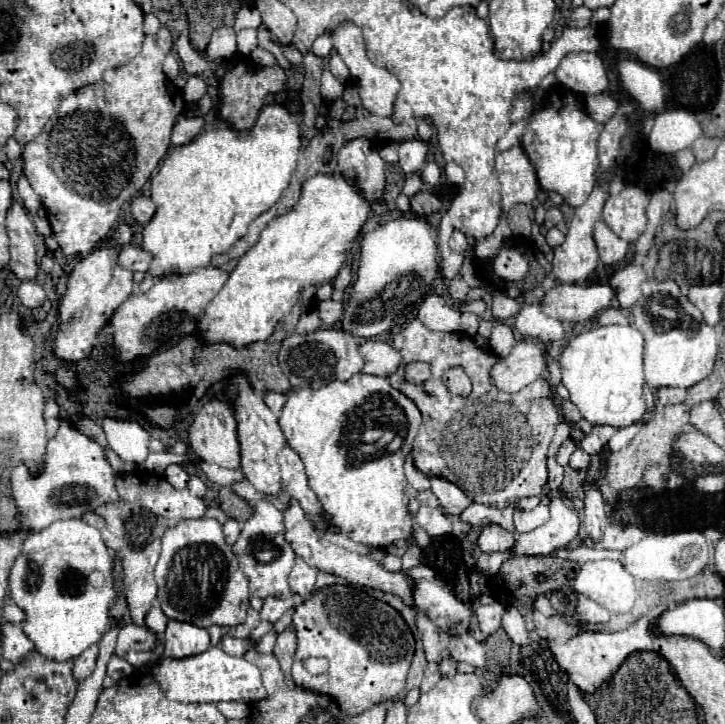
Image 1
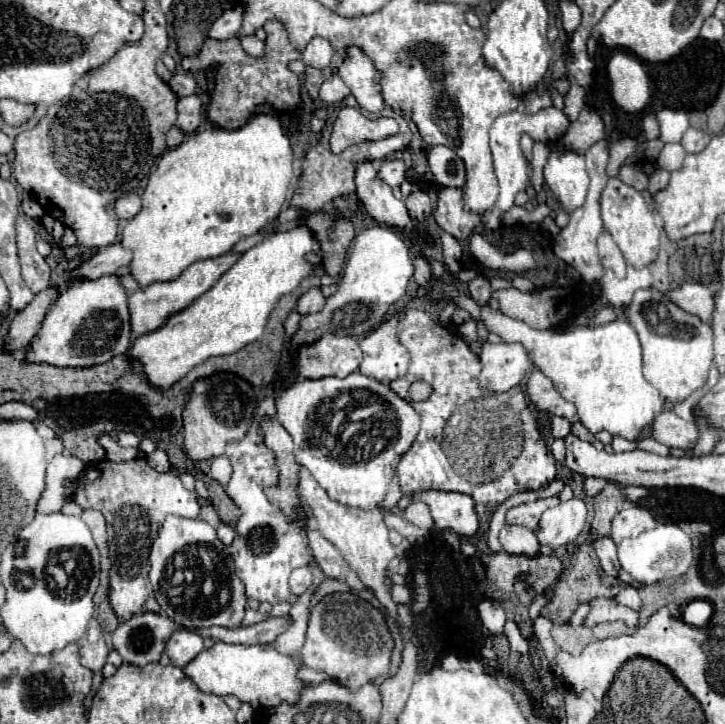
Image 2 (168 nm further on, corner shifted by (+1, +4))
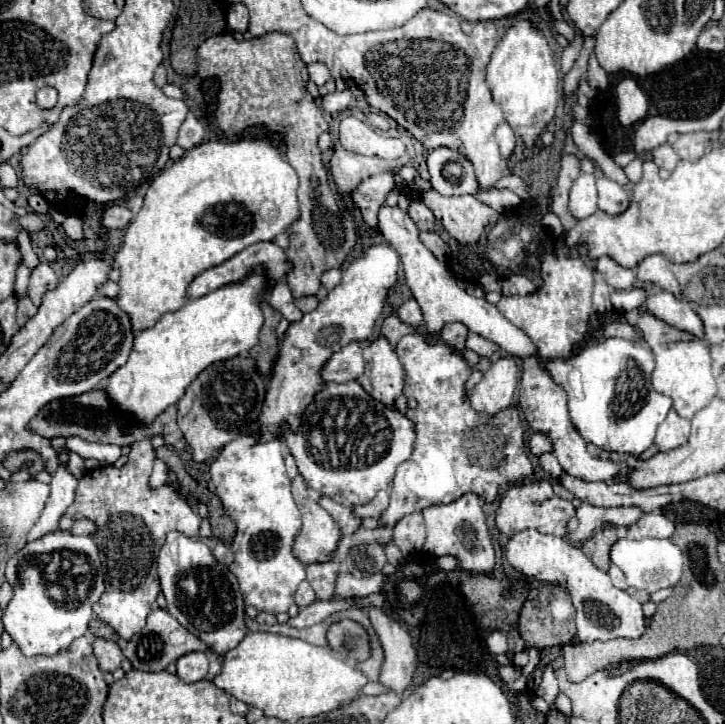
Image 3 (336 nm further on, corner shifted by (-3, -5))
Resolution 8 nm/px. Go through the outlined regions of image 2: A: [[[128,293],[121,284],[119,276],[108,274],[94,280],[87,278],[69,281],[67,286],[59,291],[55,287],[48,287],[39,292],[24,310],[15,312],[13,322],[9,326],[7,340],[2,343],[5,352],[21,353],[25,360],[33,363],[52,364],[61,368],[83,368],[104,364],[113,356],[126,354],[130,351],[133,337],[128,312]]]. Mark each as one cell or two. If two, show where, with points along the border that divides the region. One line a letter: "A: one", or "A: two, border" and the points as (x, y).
A: two, border (59, 291), (46, 311), (40, 327), (26, 350)

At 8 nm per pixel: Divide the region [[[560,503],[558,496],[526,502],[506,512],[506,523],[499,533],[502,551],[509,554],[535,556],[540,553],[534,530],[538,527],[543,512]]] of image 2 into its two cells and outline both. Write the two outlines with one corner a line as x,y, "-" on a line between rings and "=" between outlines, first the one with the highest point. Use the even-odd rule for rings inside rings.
556,495
552,498
543,498
512,507
506,512
506,523
518,524
518,526
534,531
539,525
543,512
548,508
554,508
559,503
560,498
=
505,523
500,530
498,538
502,551
509,554
535,556
541,552
534,531
518,526
518,524

